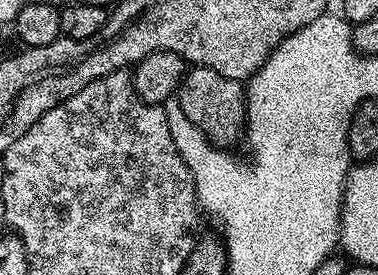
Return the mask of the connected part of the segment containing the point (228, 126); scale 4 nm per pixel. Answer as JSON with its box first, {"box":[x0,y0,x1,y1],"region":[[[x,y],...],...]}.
{"box":[175,67,246,150],"region":[[[190,67],[181,85],[177,87],[175,97],[177,105],[187,114],[191,126],[198,128],[212,144],[226,150],[232,149],[232,144],[242,143],[246,135],[245,126],[245,89],[246,85],[240,80],[223,78],[219,70],[210,68]]]}

